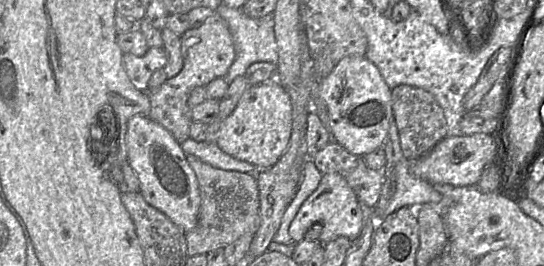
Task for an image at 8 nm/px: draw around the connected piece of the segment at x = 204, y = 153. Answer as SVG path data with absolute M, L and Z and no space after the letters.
M187 139L180 143L180 147L186 156L193 155L215 168L239 173L256 174L257 168L254 165L237 160L226 154L218 147L216 142Z

